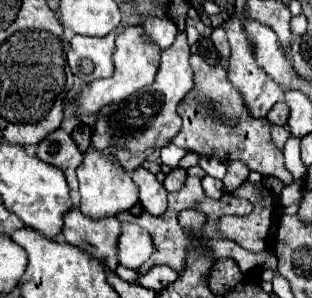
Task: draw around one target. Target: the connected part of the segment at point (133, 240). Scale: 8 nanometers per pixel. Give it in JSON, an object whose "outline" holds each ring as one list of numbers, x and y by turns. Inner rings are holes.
{"outline":[[122,224,122,236,118,240,118,260,122,266,138,270,154,254,154,242,150,232,138,228,138,224]]}

